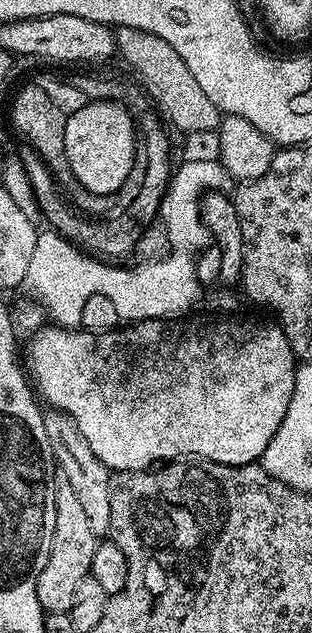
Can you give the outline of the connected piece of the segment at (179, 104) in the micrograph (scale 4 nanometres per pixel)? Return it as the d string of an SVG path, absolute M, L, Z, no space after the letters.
M118 27L115 34L116 54L122 55L126 65L137 74L136 82L153 100L154 107L170 128L178 127L181 131L210 131L210 133L220 128L223 113L217 108L215 101L211 101L211 97L203 93L203 88L200 87L199 81L195 81L191 69L187 69L183 57L179 57L179 53L175 53L175 49L167 45L167 41L155 37L155 33L150 31L130 27Z

